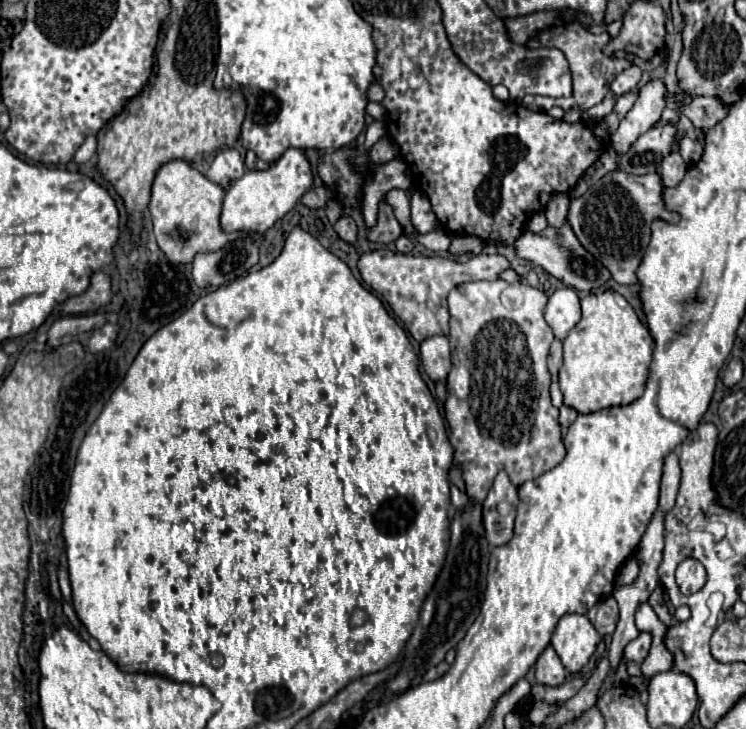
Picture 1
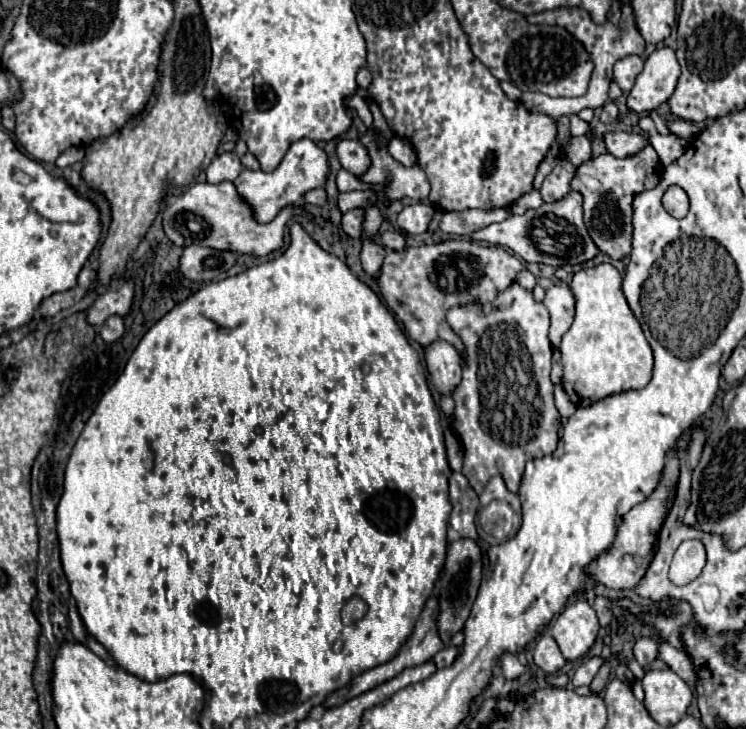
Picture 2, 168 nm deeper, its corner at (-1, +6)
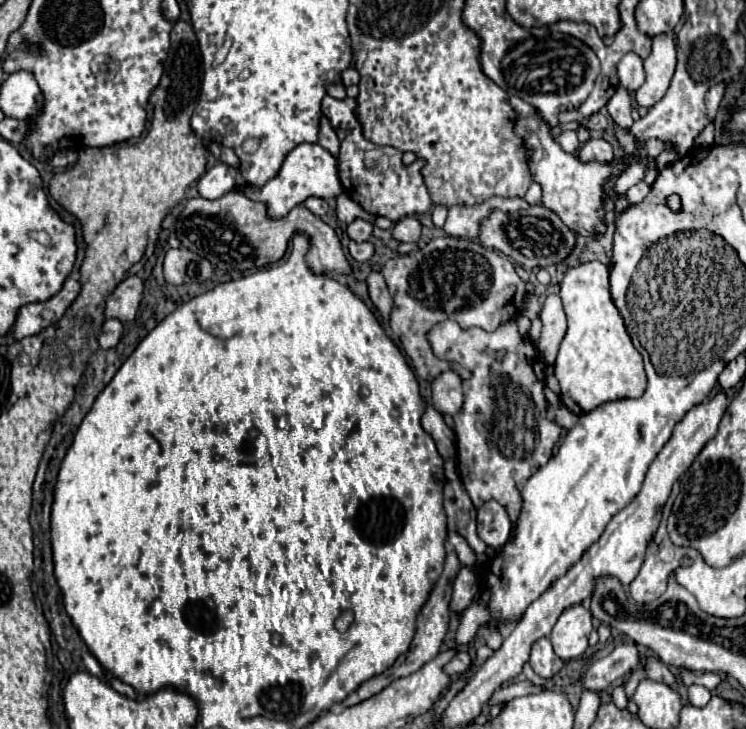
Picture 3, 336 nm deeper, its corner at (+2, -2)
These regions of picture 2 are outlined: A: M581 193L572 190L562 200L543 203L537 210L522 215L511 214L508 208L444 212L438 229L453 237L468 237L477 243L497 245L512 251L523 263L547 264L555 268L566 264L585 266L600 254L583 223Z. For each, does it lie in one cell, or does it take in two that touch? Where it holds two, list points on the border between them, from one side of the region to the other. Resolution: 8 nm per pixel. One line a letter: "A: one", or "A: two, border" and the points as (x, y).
A: two, border (510, 214), (501, 221), (480, 227), (468, 237)

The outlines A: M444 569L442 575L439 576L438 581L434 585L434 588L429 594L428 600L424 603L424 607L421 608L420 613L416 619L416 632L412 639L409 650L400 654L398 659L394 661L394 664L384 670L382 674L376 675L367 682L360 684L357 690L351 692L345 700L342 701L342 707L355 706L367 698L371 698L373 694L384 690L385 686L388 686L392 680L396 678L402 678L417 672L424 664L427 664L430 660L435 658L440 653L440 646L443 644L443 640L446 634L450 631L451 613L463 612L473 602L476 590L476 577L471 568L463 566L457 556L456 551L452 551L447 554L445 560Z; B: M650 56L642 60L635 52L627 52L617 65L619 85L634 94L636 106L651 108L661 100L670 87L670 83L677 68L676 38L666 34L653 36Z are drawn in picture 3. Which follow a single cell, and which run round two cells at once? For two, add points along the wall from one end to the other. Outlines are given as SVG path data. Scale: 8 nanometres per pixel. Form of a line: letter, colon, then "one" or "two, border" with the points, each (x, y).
A: two, border (463, 566), (456, 574), (452, 584), (451, 612)
B: two, border (643, 61), (644, 80), (634, 93)

